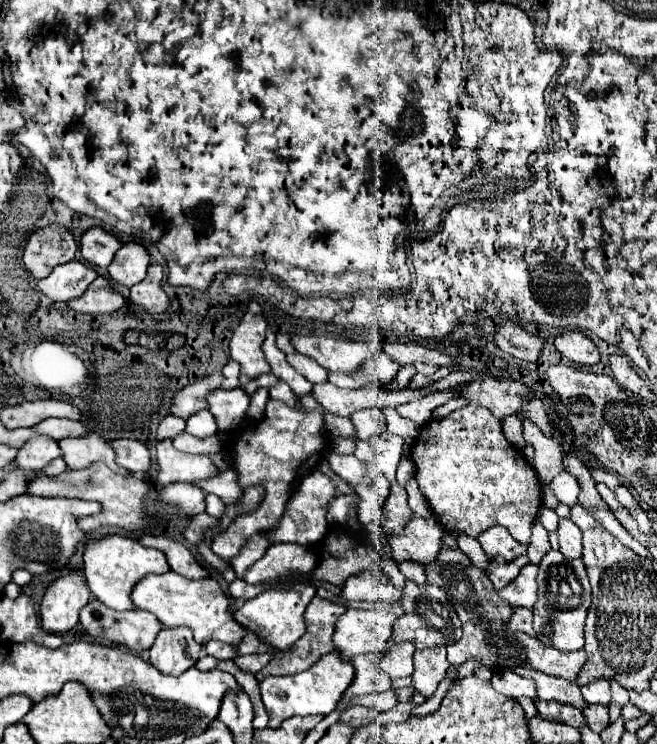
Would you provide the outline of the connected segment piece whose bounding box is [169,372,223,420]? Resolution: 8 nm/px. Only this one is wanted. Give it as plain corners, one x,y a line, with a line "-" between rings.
213,372
209,376
203,376
191,384
187,384
185,388
177,390
173,396
173,404
169,408
169,412
173,416
179,416
183,420
187,420
191,414
203,410
207,406
205,402
205,394
219,388
221,386
221,372

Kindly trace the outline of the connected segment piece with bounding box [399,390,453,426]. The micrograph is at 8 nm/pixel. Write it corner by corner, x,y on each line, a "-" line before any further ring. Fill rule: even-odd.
451,390
431,392
429,396
425,396
425,398
421,398
421,400
415,400
415,402
411,402
411,404
399,406
399,414
401,414
403,418
409,418
409,420
413,420
413,422
417,422
417,424
423,426
423,424
427,424
427,422
431,420
433,410
435,410
437,406
449,402
451,398
453,398

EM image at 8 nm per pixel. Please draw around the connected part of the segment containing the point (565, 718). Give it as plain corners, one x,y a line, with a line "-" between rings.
535,698
535,706
537,706
537,712
551,720
551,722
563,722
563,724
569,724
573,728
583,728
587,726
587,720
583,716
583,710
581,708
575,708
571,704
561,704
561,702
545,702
545,700
539,700

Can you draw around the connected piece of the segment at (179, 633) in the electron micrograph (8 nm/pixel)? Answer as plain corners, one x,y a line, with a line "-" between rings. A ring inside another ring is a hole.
163,628
149,650
149,662
163,674
179,674
199,660
201,648
189,628

